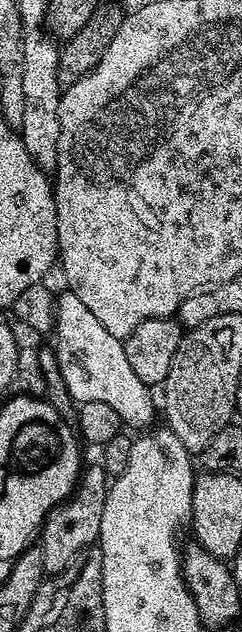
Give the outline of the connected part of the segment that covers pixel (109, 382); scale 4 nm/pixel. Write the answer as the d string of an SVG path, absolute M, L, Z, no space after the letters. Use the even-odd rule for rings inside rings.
M63 291L55 297L55 328L53 330L53 348L57 355L57 363L61 367L61 379L65 379L65 387L72 401L78 403L105 403L121 415L124 426L143 431L157 417L157 401L151 398L152 390L133 371L129 359L125 355L123 341L109 335L105 326L94 316L81 299L70 291Z

